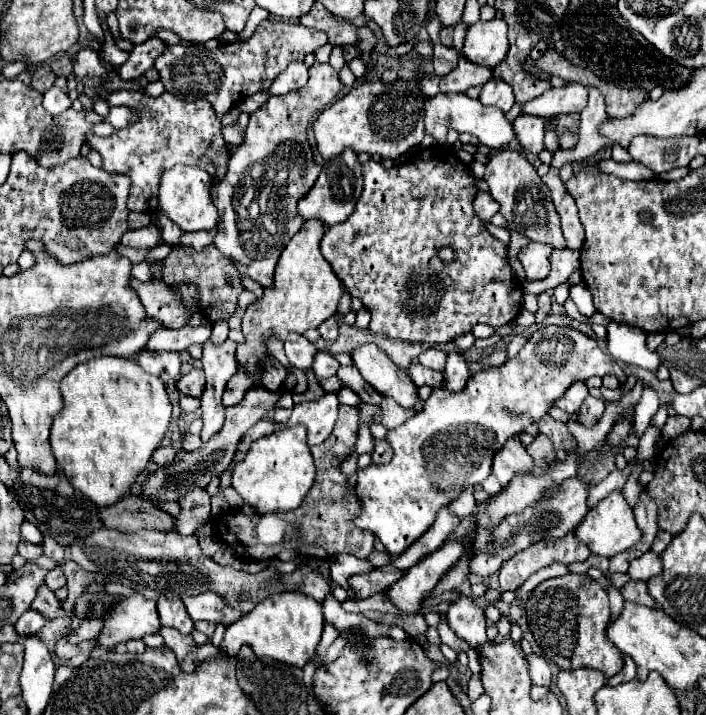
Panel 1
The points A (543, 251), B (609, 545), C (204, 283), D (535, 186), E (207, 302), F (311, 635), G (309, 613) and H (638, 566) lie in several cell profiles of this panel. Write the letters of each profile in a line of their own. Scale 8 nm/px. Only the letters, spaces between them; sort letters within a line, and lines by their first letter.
A
B
C E
D
F G
H

